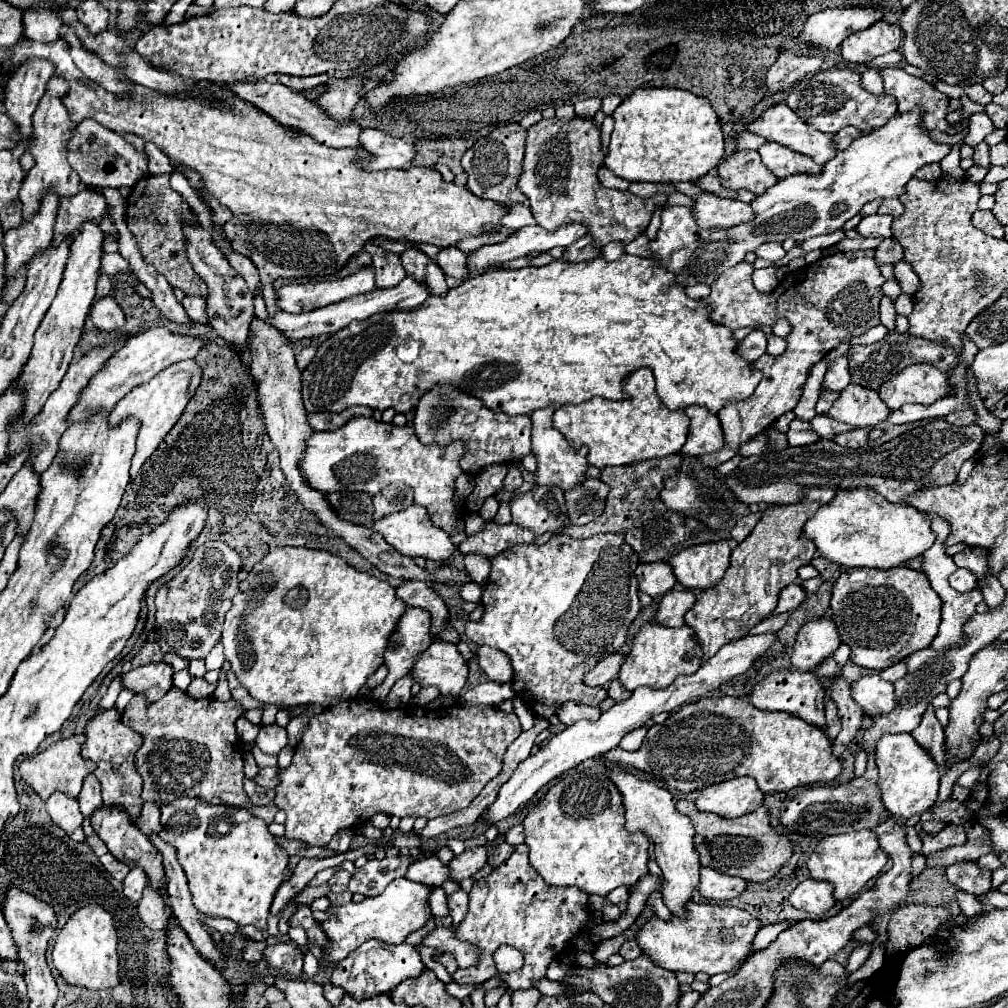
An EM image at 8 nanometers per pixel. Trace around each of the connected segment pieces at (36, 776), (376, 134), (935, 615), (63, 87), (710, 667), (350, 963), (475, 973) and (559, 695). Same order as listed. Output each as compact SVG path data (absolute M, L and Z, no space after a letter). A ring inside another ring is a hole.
M71 736L71 738L59 740L57 744L51 744L45 752L35 754L35 756L27 758L25 762L21 762L19 772L21 772L23 780L27 782L27 786L31 786L43 800L47 800L53 792L63 792L71 798L77 798L85 776L95 770L95 762L83 760L79 754L83 742L85 742L83 736Z
M365 128L359 140L361 148L369 154L359 162L359 168L365 170L387 170L387 168L407 168L415 156L413 144L393 138L375 128ZM373 154L373 158L371 158Z
M907 566L891 568L891 570L843 568L841 576L837 578L837 582L833 586L829 614L837 624L841 642L845 642L851 648L851 660L863 668L885 670L885 668L905 660L909 654L913 654L921 648L927 648L933 642L939 622L941 622L941 598L931 588L931 584L923 572L911 570Z
M53 74L51 82L47 82L45 96L39 100L39 106L33 114L33 140L31 140L29 152L33 154L37 164L25 176L19 192L19 200L23 202L23 220L31 220L39 212L41 200L47 192L55 192L57 198L61 200L67 196L75 196L81 190L79 174L75 174L75 170L67 162L67 142L71 140L71 130L75 128L75 122L71 122L63 106L63 94L67 94L67 90L69 86L65 78L59 78L59 74Z
M775 634L745 636L745 638L739 638L735 642L729 642L713 658L705 660L695 674L679 676L671 686L667 686L663 690L651 690L651 686L639 686L639 690L631 692L631 696L627 700L615 702L607 712L603 712L599 720L579 720L573 726L567 726L563 732L559 732L553 738L545 740L537 754L531 754L527 760L519 762L519 766L515 768L511 780L501 786L497 800L485 810L483 822L485 824L495 824L495 822L507 818L519 806L523 806L539 788L543 788L551 780L559 778L561 774L565 774L567 770L575 768L577 764L581 764L587 758L595 758L595 756L601 756L601 754L609 752L609 750L617 748L619 742L621 742L621 738L627 732L631 732L635 728L641 728L647 720L651 720L651 716L655 716L659 712L673 712L681 704L695 702L695 700L703 698L705 694L709 694L711 690L719 688L723 682L731 680L733 676L743 674L745 670L749 670L753 666L753 662L773 642L775 642Z
M369 940L363 946L355 948L345 960L341 960L335 970L331 982L335 986L341 986L345 994L351 994L351 998L371 998L377 994L391 992L397 984L401 984L407 978L415 978L425 970L419 950L409 944L397 944L387 946L379 940Z
M519 844L515 848L515 852L511 854L511 858L507 858L503 864L499 864L497 868L493 868L493 872L481 880L477 880L473 884L473 890L469 892L469 906L467 906L467 914L463 918L463 922L459 926L453 926L453 932L459 940L469 940L473 946L479 948L479 960L475 966L469 968L457 968L457 972L453 974L453 980L457 984L483 984L485 980L493 978L493 976L501 976L511 990L525 990L531 988L537 980L541 980L545 976L545 970L549 966L551 960L555 960L557 956L561 956L561 952L567 948L567 944L571 942L571 938L579 932L585 930L587 924L587 894L581 892L577 886L549 886L545 884L539 874L531 868L529 864L529 850L525 844ZM499 946L513 946L517 948L523 958L525 964L521 970L517 972L497 972L495 962L493 962L493 954Z
M613 532L599 534L599 542L597 536L587 540L551 536L551 540L541 546L513 546L491 560L491 574L481 600L485 614L481 620L467 624L469 640L497 648L511 658L513 690L531 712L549 718L567 700L599 706L599 702L607 698L605 688L585 686L583 676L599 662L601 656L613 654L625 644L629 624L641 610L641 602L637 598L637 578L633 574L637 564L639 558L635 550L623 542L623 534Z

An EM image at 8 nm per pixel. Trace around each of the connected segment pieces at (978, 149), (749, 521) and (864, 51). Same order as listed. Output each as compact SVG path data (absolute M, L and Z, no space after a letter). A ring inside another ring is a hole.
M981 142L981 144L975 146L973 160L975 160L977 166L991 166L991 162L989 162L989 144L987 142Z
M757 512L757 514L749 514L749 516L741 518L741 520L733 526L733 530L731 530L733 540L735 540L735 542L743 542L743 540L745 540L745 536L747 536L747 534L753 530L753 526L757 524L759 516L761 516L761 512Z
M885 20L875 22L863 32L855 32L841 44L841 54L845 62L865 64L875 56L897 50L903 38L903 30L897 24L889 24Z

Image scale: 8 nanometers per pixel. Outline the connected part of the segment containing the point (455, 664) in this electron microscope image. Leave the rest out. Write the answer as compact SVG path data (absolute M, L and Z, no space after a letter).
M433 642L413 666L413 680L421 686L437 686L441 694L457 696L467 680L467 666L459 650L447 642Z

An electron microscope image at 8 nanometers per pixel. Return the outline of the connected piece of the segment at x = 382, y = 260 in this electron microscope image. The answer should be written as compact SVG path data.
M379 247L372 257L372 268L375 270L375 288L391 288L405 278L399 256L382 247Z

